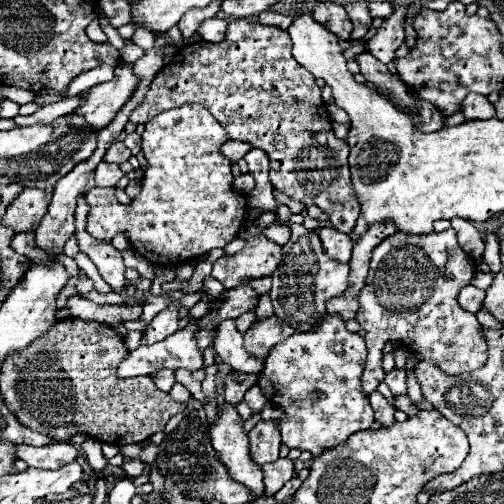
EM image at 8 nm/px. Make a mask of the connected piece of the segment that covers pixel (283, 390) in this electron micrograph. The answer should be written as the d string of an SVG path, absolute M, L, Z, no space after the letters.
M325 314L319 328L295 332L269 352L257 384L269 402L285 410L279 430L289 448L309 450L317 456L345 442L351 434L373 426L375 416L361 388L365 360L367 348L363 338L349 332L337 314Z

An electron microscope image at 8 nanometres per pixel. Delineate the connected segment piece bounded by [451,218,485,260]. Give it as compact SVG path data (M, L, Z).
M453 218L451 224L459 232L459 244L461 244L461 248L465 252L471 252L471 258L475 258L475 260L481 258L483 250L485 250L485 242L483 242L483 236L473 226L473 222L463 220L463 218Z

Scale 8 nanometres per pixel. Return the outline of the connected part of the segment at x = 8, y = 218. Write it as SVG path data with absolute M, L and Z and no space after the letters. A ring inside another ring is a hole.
M25 188L21 196L9 206L5 214L5 226L11 226L15 232L37 228L39 220L49 208L51 196L53 196L51 188L49 192L41 188Z

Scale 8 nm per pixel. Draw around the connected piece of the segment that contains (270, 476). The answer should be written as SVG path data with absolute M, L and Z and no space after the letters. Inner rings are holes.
M279 458L275 462L263 464L263 476L265 476L265 496L277 494L285 482L289 482L295 476L293 460L289 458Z

